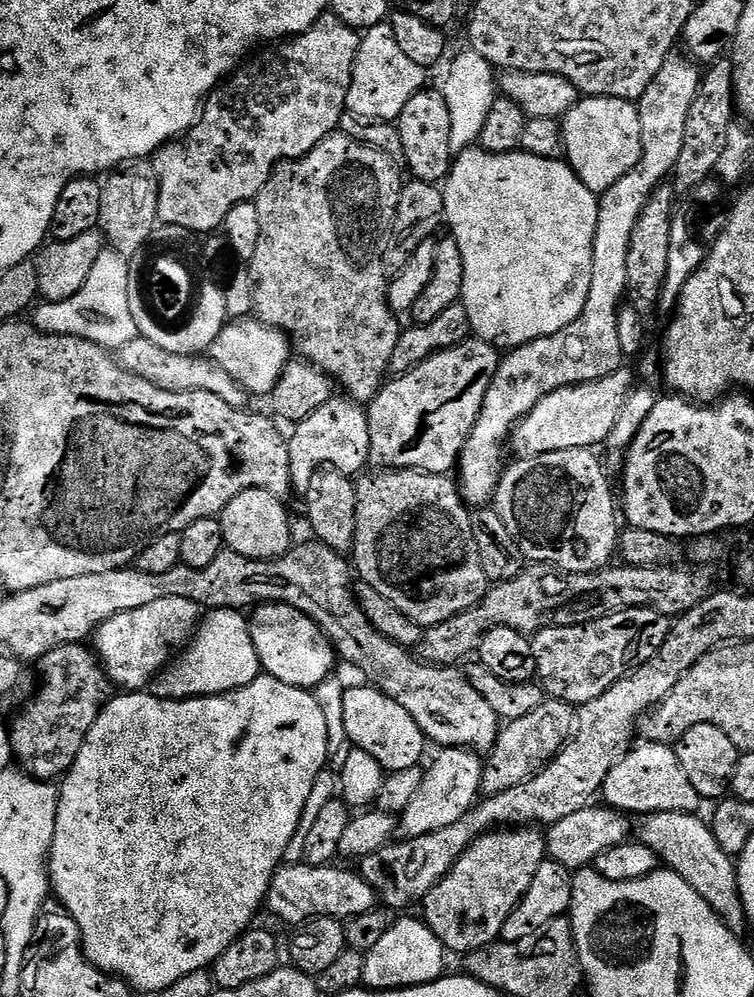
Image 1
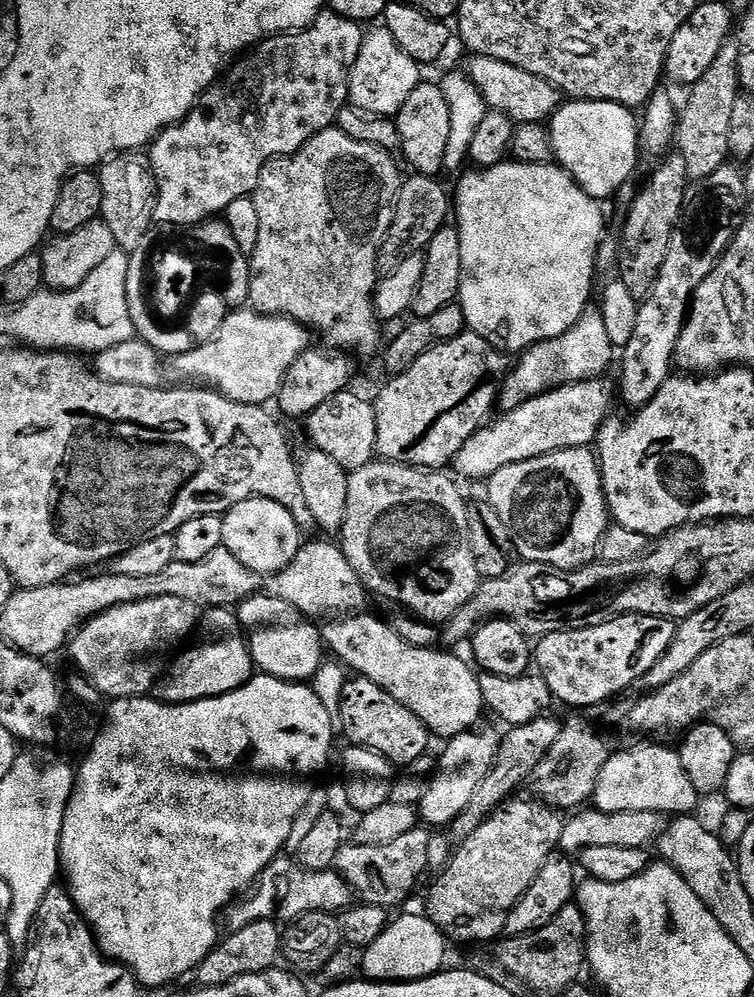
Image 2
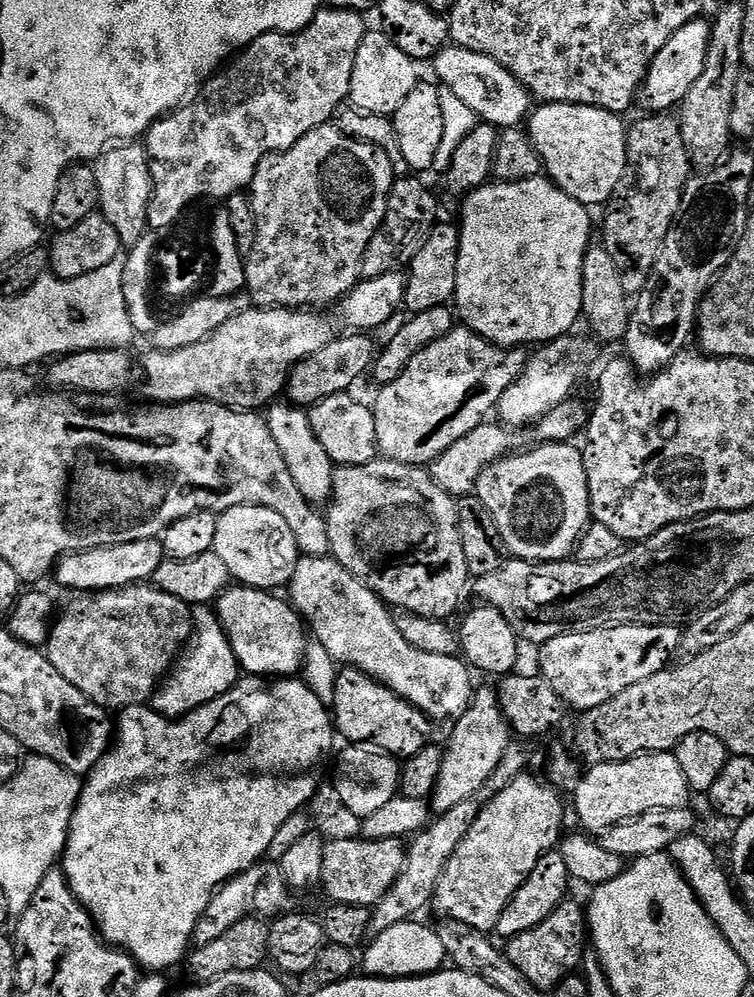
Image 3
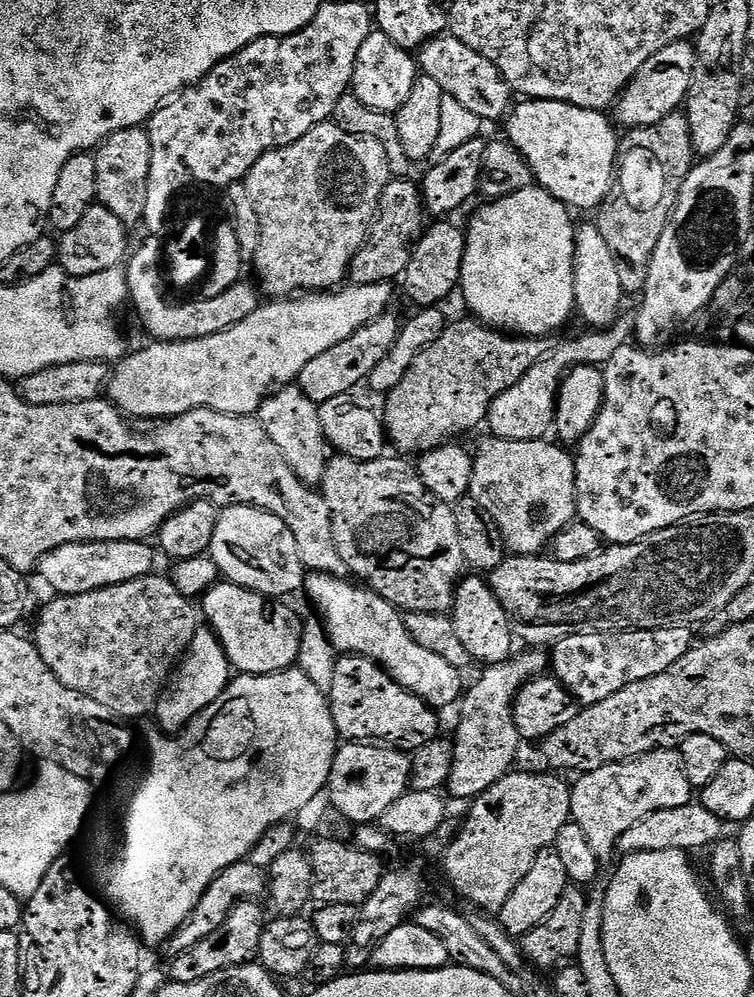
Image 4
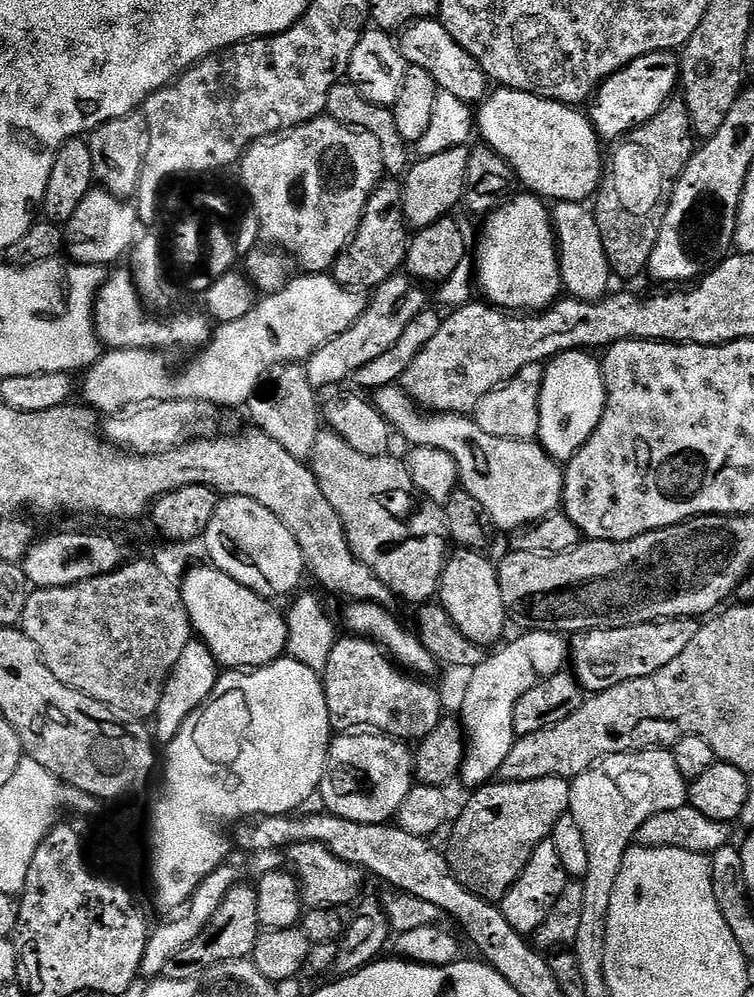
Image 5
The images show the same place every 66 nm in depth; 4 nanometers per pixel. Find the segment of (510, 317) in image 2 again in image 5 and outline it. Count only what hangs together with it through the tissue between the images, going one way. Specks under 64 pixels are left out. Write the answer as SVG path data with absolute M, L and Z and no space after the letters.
M535 194L513 195L483 221L484 232L476 257L476 284L487 303L512 314L535 314L551 308L562 292L557 236L549 205Z

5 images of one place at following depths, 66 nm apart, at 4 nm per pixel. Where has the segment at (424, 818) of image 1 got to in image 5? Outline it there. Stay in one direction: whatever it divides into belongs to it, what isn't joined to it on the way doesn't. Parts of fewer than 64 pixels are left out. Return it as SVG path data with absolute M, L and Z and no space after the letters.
M525 632L528 633L510 641L505 648L497 647L481 665L471 669L469 676L472 677L464 688L458 719L464 726L466 743L458 776L469 784L469 789L475 790L493 781L515 746L518 737L514 730L514 706L518 698L533 688L537 680L565 671L569 663L570 644L561 633Z

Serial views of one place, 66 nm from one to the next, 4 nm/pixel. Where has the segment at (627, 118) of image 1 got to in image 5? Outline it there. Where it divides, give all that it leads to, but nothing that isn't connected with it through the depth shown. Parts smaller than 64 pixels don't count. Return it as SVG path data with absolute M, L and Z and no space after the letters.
M500 86L479 105L478 136L512 167L515 179L519 183L521 180L528 187L525 189L529 193L548 202L588 202L600 184L600 175L603 172L605 175L606 156L600 153L602 141L596 127L580 111L579 107L570 104L559 104L556 100L547 100L529 92L515 92L512 88Z

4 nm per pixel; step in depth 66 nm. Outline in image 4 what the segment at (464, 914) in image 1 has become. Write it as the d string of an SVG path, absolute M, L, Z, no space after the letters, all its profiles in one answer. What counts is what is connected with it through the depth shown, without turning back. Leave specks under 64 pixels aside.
M513 770L504 776L498 782L494 782L494 786L490 786L480 796L475 797L471 801L470 807L472 809L468 812L468 817L464 820L464 825L459 825L458 831L452 844L448 847L448 851L442 857L444 863L444 872L448 875L448 880L452 883L452 888L465 900L468 904L473 904L473 909L479 910L484 914L498 914L502 910L502 906L506 906L506 901L510 899L510 894L514 894L518 882L522 882L522 878L526 878L526 874L530 870L530 866L534 866L534 858L538 858L538 854L544 848L551 848L556 843L558 833L561 832L562 826L566 826L572 820L572 789L569 781L564 781L565 778L560 774L553 774L551 771L543 770L544 772L519 772Z

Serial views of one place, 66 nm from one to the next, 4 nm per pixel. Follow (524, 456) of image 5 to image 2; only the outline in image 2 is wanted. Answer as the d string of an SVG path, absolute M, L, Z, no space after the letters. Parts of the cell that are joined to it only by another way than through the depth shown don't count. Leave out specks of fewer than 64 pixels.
M591 447L558 450L554 454L530 458L526 462L514 462L489 476L486 487L487 503L498 514L505 533L509 537L512 535L512 544L521 561L571 570L582 568L597 559L602 538L610 527L610 513L600 477L600 461Z

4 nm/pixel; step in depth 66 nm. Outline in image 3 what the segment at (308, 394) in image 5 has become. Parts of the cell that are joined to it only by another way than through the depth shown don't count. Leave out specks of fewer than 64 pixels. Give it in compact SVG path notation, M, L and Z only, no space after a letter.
M288 402L280 403L273 403L267 409L268 429L274 434L278 448L282 450L282 456L286 458L290 474L294 474L294 482L298 482L298 490L302 490L304 497L313 506L327 505L332 495L332 483L336 478L336 468L330 454L326 454L326 446L318 442L311 415L303 407L293 406Z

